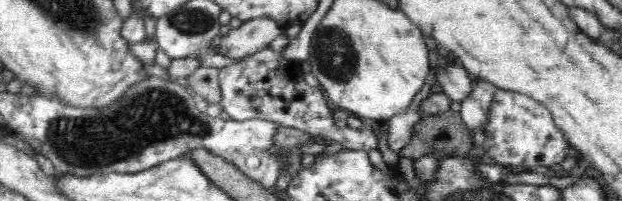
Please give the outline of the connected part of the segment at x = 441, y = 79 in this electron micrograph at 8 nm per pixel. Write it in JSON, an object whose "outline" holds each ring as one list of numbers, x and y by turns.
{"outline":[[451,63,435,69,435,79,442,86,443,92,453,102,459,104,471,92,473,82,470,73,460,63]]}

